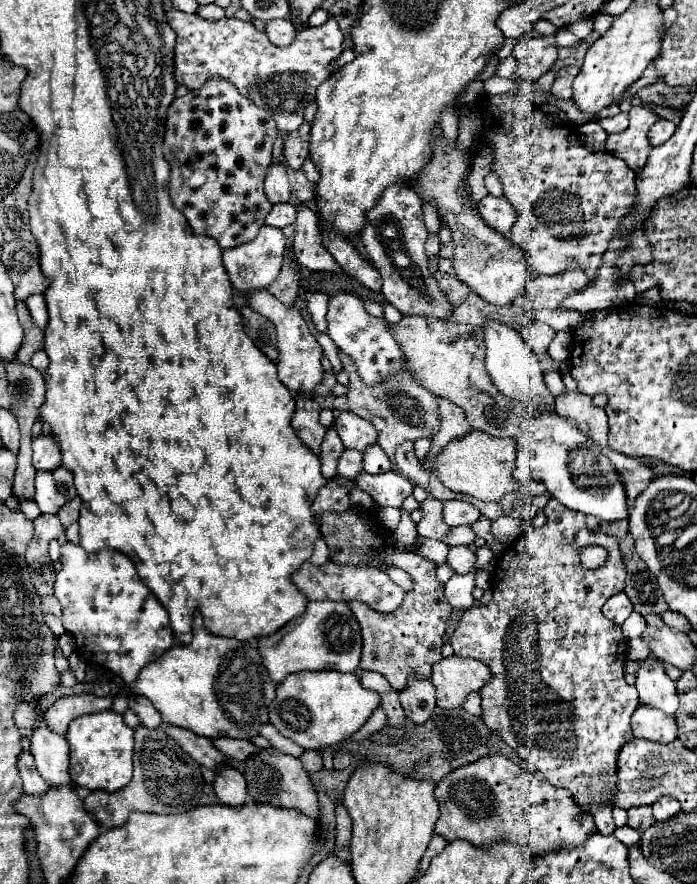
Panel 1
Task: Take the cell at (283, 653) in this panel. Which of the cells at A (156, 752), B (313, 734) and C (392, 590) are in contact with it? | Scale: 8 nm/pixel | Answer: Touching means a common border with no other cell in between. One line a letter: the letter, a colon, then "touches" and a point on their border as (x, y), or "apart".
A: apart
B: touches (318, 670)
C: touches (329, 599)

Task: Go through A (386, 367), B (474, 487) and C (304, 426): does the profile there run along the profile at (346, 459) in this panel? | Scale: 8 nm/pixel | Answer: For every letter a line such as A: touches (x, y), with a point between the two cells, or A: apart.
A: apart
B: apart
C: apart

